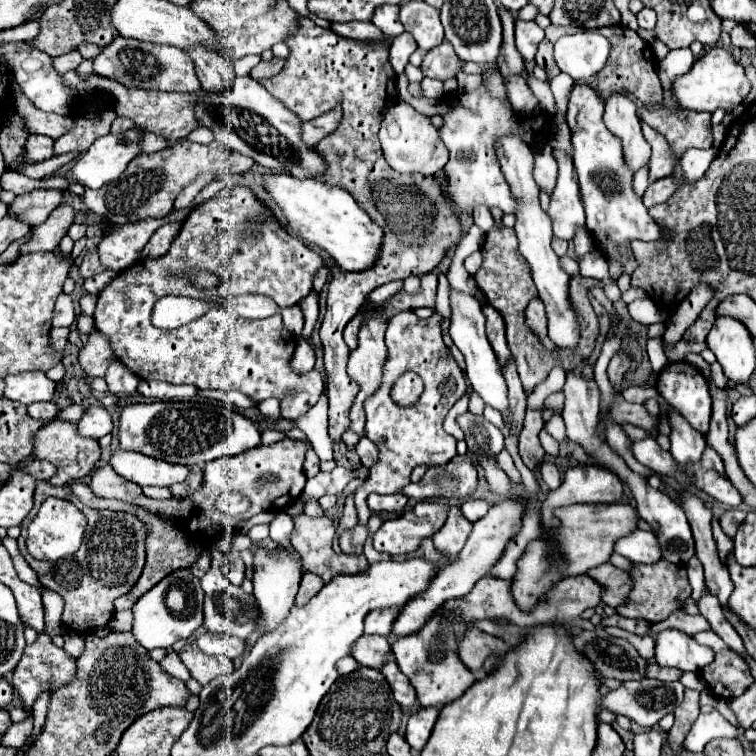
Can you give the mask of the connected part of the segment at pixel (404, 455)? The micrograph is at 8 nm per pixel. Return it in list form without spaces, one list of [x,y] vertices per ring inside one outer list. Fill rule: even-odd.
[[[398,312],[386,330],[386,348],[388,358],[382,366],[382,382],[380,388],[364,402],[366,408],[366,436],[376,444],[378,448],[378,462],[370,466],[370,476],[362,488],[354,492],[354,502],[358,508],[358,522],[366,524],[372,512],[368,510],[366,496],[376,494],[396,494],[400,488],[410,484],[410,474],[416,466],[442,466],[450,462],[456,452],[456,440],[444,432],[442,422],[448,414],[448,410],[460,400],[466,392],[466,378],[464,372],[458,368],[456,360],[448,352],[442,332],[440,332],[440,316],[434,314],[426,320],[416,318],[410,312]],[[414,370],[422,382],[424,392],[418,398],[416,404],[412,404],[412,412],[404,412],[406,408],[398,406],[390,398],[390,388],[396,378],[406,372]]]

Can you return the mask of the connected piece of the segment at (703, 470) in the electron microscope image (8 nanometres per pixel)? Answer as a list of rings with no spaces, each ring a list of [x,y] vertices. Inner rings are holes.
[[[706,446],[700,462],[692,466],[686,464],[684,468],[688,474],[692,474],[696,490],[706,492],[728,508],[738,508],[742,504],[740,492],[728,482],[728,476],[724,474],[724,462],[720,462],[720,456],[712,448]]]

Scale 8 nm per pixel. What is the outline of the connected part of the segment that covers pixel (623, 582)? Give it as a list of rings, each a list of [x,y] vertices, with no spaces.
[[[610,562],[588,570],[588,576],[594,578],[596,582],[600,582],[602,586],[606,586],[602,602],[608,604],[608,606],[612,606],[612,608],[620,606],[628,598],[628,592],[632,590],[632,578],[630,578],[630,574],[626,570],[616,568]]]

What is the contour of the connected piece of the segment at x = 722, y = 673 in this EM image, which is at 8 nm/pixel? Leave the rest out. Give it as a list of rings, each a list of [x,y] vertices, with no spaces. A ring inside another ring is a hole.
[[[712,630],[698,632],[694,638],[716,652],[714,662],[710,662],[702,670],[702,678],[708,682],[714,696],[732,700],[742,696],[744,690],[748,690],[754,684],[750,666],[736,652],[724,646],[724,642]]]

